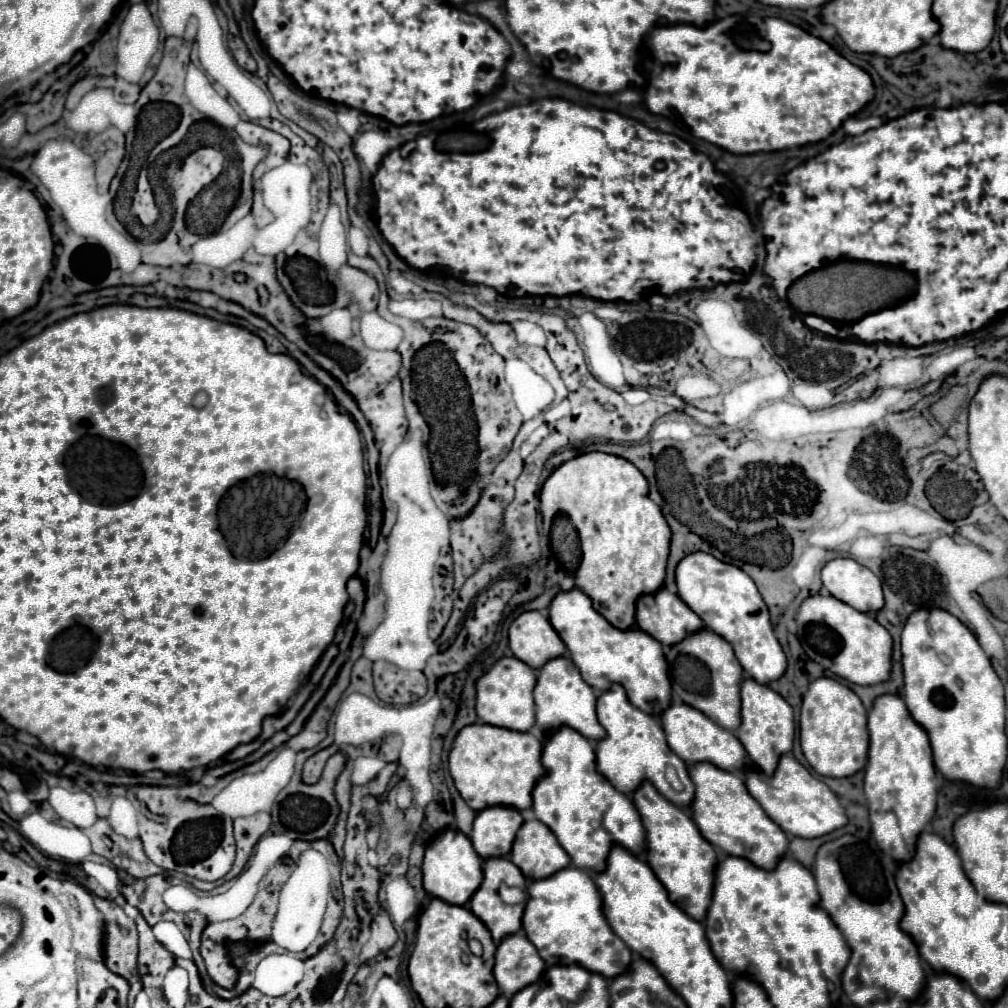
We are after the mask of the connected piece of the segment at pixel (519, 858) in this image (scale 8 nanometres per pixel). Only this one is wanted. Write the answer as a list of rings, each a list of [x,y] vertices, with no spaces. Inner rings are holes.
[[[537,819],[523,823],[523,827],[517,831],[511,861],[519,865],[523,875],[531,881],[551,877],[571,863],[551,829]]]

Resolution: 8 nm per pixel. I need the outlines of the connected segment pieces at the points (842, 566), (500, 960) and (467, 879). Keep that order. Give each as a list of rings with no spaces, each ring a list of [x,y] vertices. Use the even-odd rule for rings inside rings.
[[[833,559],[821,571],[823,587],[861,613],[877,613],[883,605],[881,581],[855,559]]]
[[[515,933],[497,945],[495,979],[499,981],[501,993],[507,997],[535,983],[545,969],[545,961],[525,935]]]
[[[445,829],[425,851],[423,887],[431,897],[451,905],[465,905],[483,881],[483,859],[475,853],[471,841],[455,829]]]

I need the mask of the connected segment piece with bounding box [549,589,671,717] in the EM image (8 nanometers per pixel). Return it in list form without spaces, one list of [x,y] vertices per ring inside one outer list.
[[[579,589],[559,593],[553,599],[549,611],[551,625],[567,645],[573,663],[581,671],[581,677],[593,689],[603,693],[613,683],[621,683],[627,689],[629,701],[645,713],[653,713],[653,717],[659,717],[671,705],[671,681],[667,671],[667,659],[659,641],[655,641],[641,629],[615,629],[605,617],[601,617],[593,609],[591,599],[585,593],[579,593]]]

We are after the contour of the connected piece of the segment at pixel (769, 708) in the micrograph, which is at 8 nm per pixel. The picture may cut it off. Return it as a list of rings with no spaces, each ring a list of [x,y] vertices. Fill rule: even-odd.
[[[745,679],[741,685],[741,725],[737,729],[737,737],[743,743],[749,759],[761,769],[765,775],[773,775],[781,755],[789,753],[793,749],[795,739],[795,717],[791,705],[773,689],[767,685],[759,685],[753,679]]]

